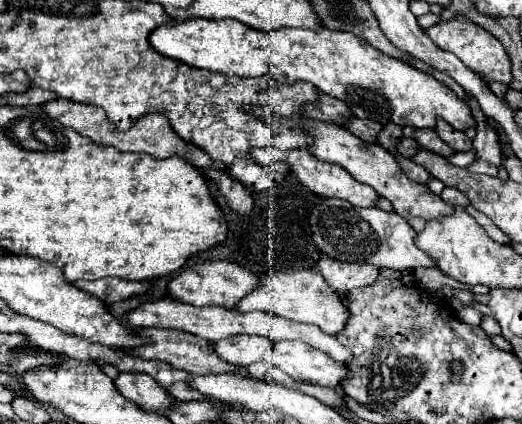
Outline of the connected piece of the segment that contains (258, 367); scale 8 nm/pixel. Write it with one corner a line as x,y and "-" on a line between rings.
278,341
272,343
272,349
268,353
264,353
262,361
248,365
248,373
256,379
264,379
264,363
270,367
278,367
284,373
288,373
290,377
294,377
296,381
306,381
312,385
322,385
322,387
336,387
344,377
346,377
346,365
340,365
338,361
332,361
324,351
312,349
310,345
306,345
304,341

